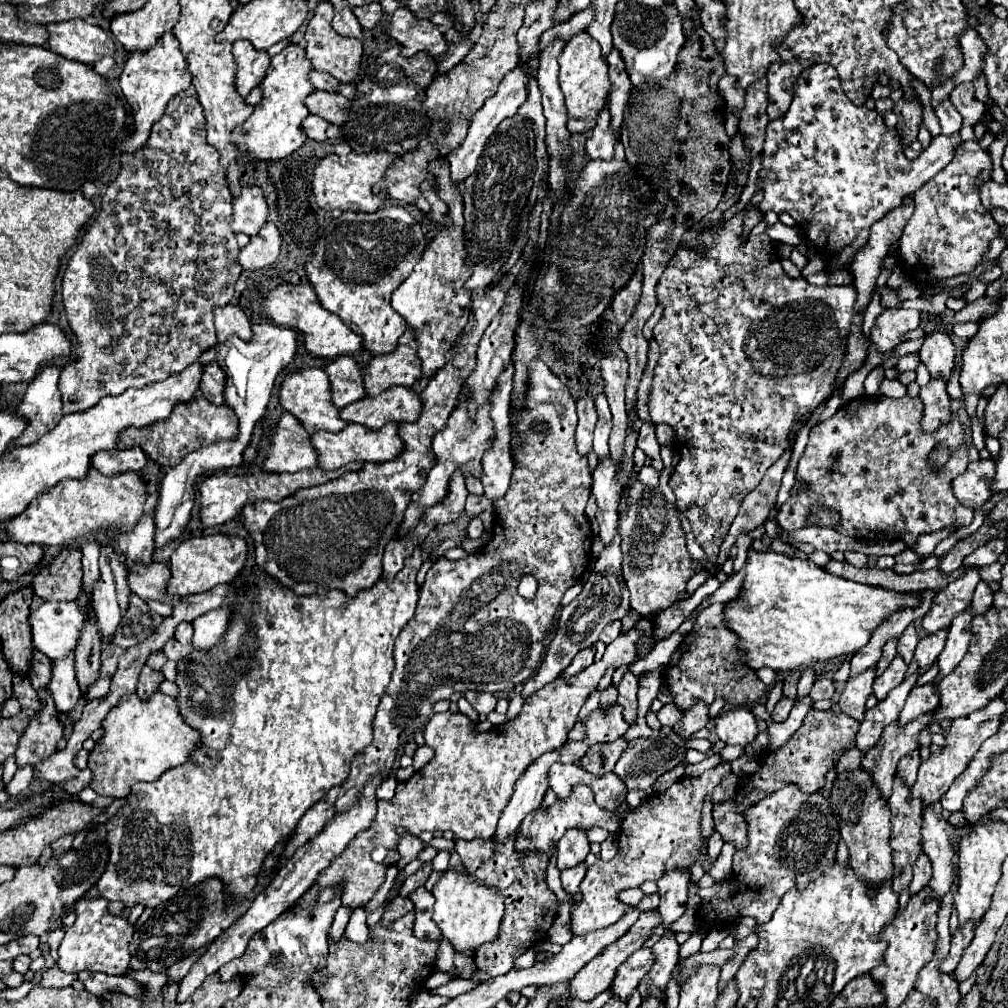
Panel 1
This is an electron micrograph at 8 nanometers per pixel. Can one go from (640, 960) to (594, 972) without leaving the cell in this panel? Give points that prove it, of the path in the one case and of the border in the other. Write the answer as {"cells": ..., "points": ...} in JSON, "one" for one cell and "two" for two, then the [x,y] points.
{"cells":"two","points":[[611,986],[611,983],[615,978],[617,969],[635,951],[637,951],[637,949],[640,949],[643,946]]}

